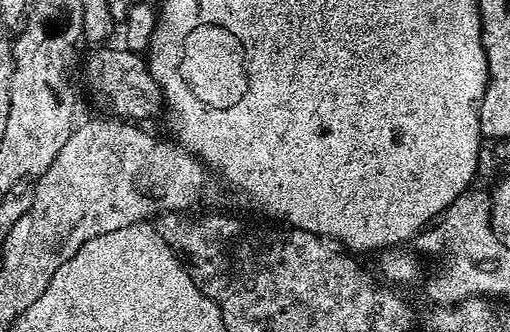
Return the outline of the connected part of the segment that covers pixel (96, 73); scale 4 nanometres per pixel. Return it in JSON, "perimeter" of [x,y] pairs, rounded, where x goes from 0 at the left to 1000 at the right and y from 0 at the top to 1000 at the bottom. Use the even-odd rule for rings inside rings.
{"perimeter":[[[184,142],[169,172],[169,187],[161,196],[161,220],[169,229],[169,256],[176,265],[180,289],[192,301],[192,316],[200,328],[210,328],[210,343],[231,358],[253,358],[263,370],[286,370],[292,352],[302,352],[310,337],[320,337],[322,307],[318,301],[318,265],[314,250],[298,226],[288,175],[276,160],[263,160],[245,142],[231,148],[200,148],[208,142]]]}

